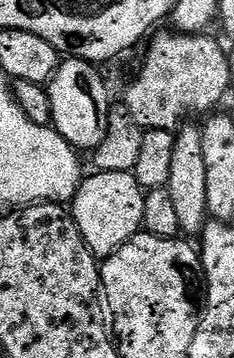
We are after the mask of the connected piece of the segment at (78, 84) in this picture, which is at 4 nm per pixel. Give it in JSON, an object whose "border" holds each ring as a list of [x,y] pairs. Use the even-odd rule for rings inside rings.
{"border":[[[64,58],[46,85],[52,111],[51,127],[56,129],[57,134],[69,146],[77,150],[95,150],[102,138],[106,138],[110,99],[108,100],[108,84],[100,72],[103,71],[88,60]]]}

